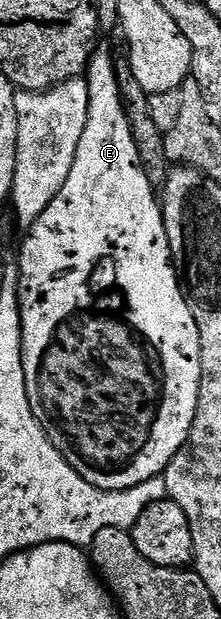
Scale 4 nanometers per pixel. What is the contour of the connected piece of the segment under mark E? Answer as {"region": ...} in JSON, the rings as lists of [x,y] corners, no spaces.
{"region":[[[97,48],[92,54],[92,58],[88,61],[86,70],[86,80],[89,87],[89,117],[86,119],[86,127],[82,132],[82,139],[79,140],[77,154],[74,155],[74,165],[70,170],[69,178],[63,184],[58,195],[54,196],[53,202],[46,207],[41,217],[27,230],[24,246],[20,249],[20,258],[18,264],[20,267],[20,326],[22,327],[22,367],[26,371],[26,395],[30,399],[30,407],[34,411],[34,415],[38,419],[38,423],[46,431],[46,435],[50,439],[50,443],[54,443],[54,447],[58,447],[58,451],[66,459],[66,463],[70,463],[70,467],[74,467],[74,471],[78,471],[78,475],[82,475],[82,479],[86,479],[86,483],[94,483],[94,487],[105,489],[106,491],[126,491],[130,487],[138,487],[142,483],[146,483],[146,479],[154,479],[161,476],[168,464],[174,459],[174,455],[178,455],[180,448],[188,441],[188,436],[192,430],[194,423],[194,415],[198,407],[198,395],[200,394],[200,384],[202,383],[202,363],[200,362],[200,336],[198,335],[198,323],[194,323],[194,315],[190,315],[190,307],[184,298],[184,290],[180,288],[180,278],[176,275],[176,267],[172,264],[172,252],[170,251],[170,239],[166,235],[166,227],[164,226],[164,211],[161,202],[158,200],[157,190],[152,188],[150,179],[146,179],[146,175],[140,166],[138,159],[138,147],[134,147],[134,135],[130,131],[130,123],[128,116],[124,110],[124,100],[120,97],[120,84],[118,83],[118,75],[116,74],[117,58],[114,59],[106,50]]]}

